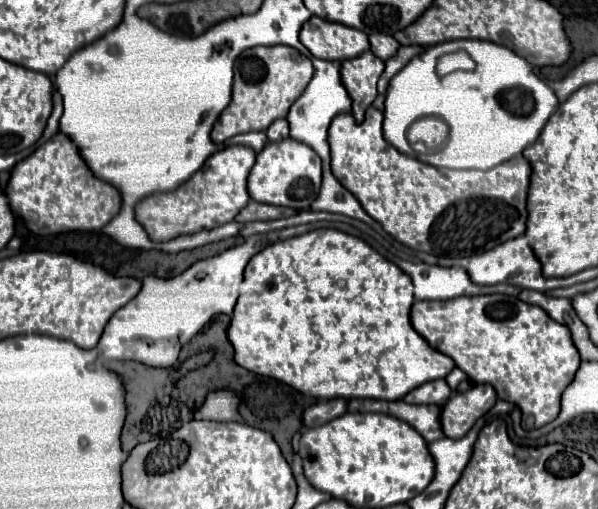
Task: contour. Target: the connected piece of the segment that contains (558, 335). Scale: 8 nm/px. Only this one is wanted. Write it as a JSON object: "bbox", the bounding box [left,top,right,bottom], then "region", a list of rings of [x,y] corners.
{"bbox":[410,294,582,428],"region":[[[486,294],[452,298],[446,302],[414,302],[410,316],[414,330],[434,350],[452,356],[454,364],[462,368],[474,382],[492,384],[502,400],[512,402],[522,410],[522,418],[526,424],[540,428],[560,414],[560,396],[574,380],[582,360],[578,348],[574,346],[570,330],[562,324],[556,324],[540,306],[522,302],[516,296]]]}

